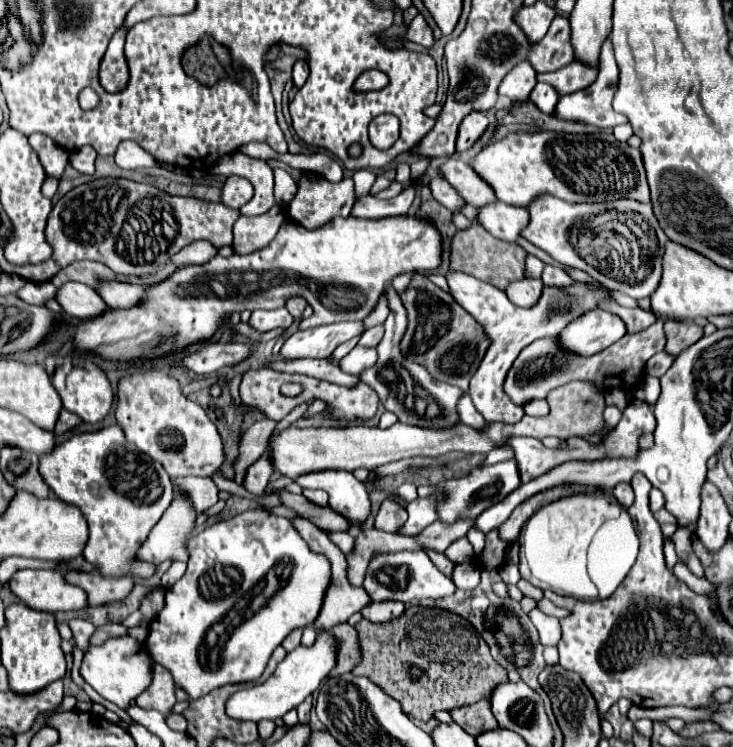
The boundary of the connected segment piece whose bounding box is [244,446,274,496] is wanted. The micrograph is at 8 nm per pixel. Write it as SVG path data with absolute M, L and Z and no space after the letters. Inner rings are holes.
M267 446L262 456L258 458L262 462L254 462L252 466L248 466L246 476L244 476L244 488L257 496L263 496L265 494L266 486L270 480L270 474L274 472L270 451L270 446Z

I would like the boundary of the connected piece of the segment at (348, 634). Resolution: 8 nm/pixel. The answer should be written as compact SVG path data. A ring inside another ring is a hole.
M340 624L332 628L332 634L340 640L340 650L338 650L338 664L332 670L332 676L340 676L346 672L352 672L354 666L360 664L362 650L358 642L358 634L350 624Z

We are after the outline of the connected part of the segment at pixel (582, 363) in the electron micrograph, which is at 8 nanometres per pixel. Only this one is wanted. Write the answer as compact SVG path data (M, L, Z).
M658 320L654 326L650 326L642 332L636 332L636 334L626 334L610 348L606 348L594 356L588 356L588 358L562 350L558 346L556 338L536 340L530 346L526 346L520 352L520 356L516 358L516 362L512 364L512 368L506 376L506 382L504 382L504 390L512 398L512 402L516 402L518 406L522 406L524 402L528 402L532 398L546 398L546 394L552 388L558 388L570 380L590 380L596 386L600 386L602 392L610 386L620 386L620 388L628 390L642 378L646 362L656 352L664 350L666 336L664 336L662 326L664 326L664 322Z

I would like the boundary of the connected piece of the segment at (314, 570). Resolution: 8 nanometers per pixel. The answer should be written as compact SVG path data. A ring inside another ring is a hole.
M266 508L246 510L228 520L206 526L188 540L188 552L188 570L166 590L166 606L150 624L146 648L150 648L148 652L152 654L152 660L168 668L176 686L184 688L194 700L224 684L252 682L260 678L274 648L278 648L292 630L314 624L328 582L332 582L332 572L328 558L308 550L308 544L300 538L300 532L292 526L290 518L274 516ZM284 566L290 566L286 580L282 578ZM266 578L274 580L272 586L262 586L270 584Z

